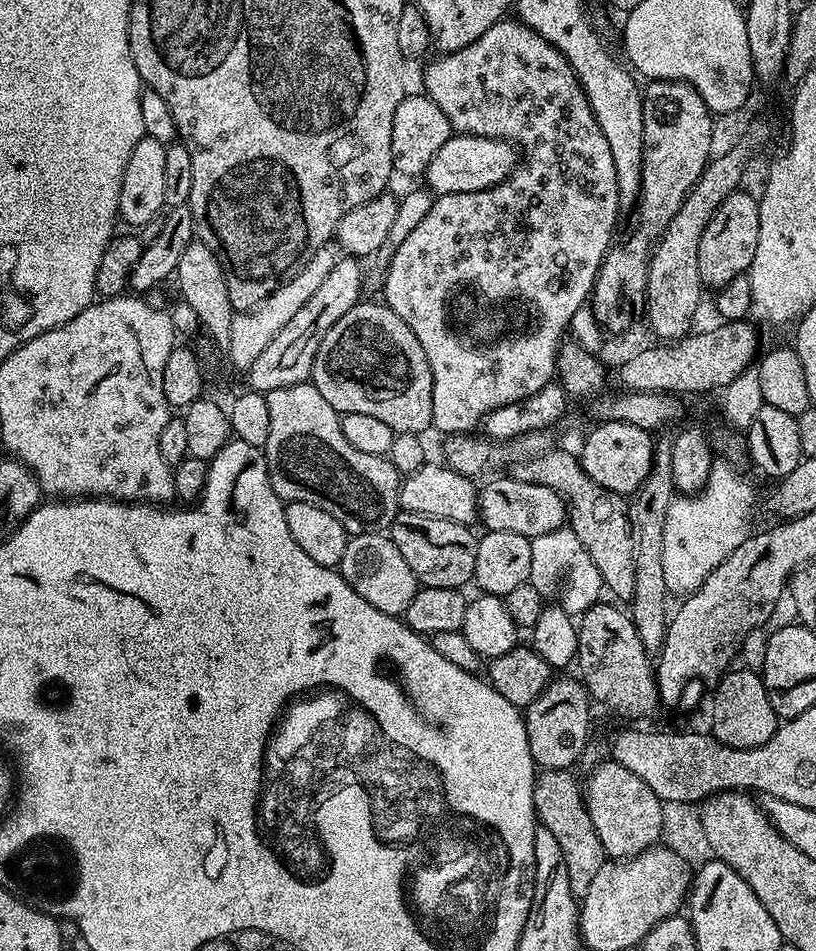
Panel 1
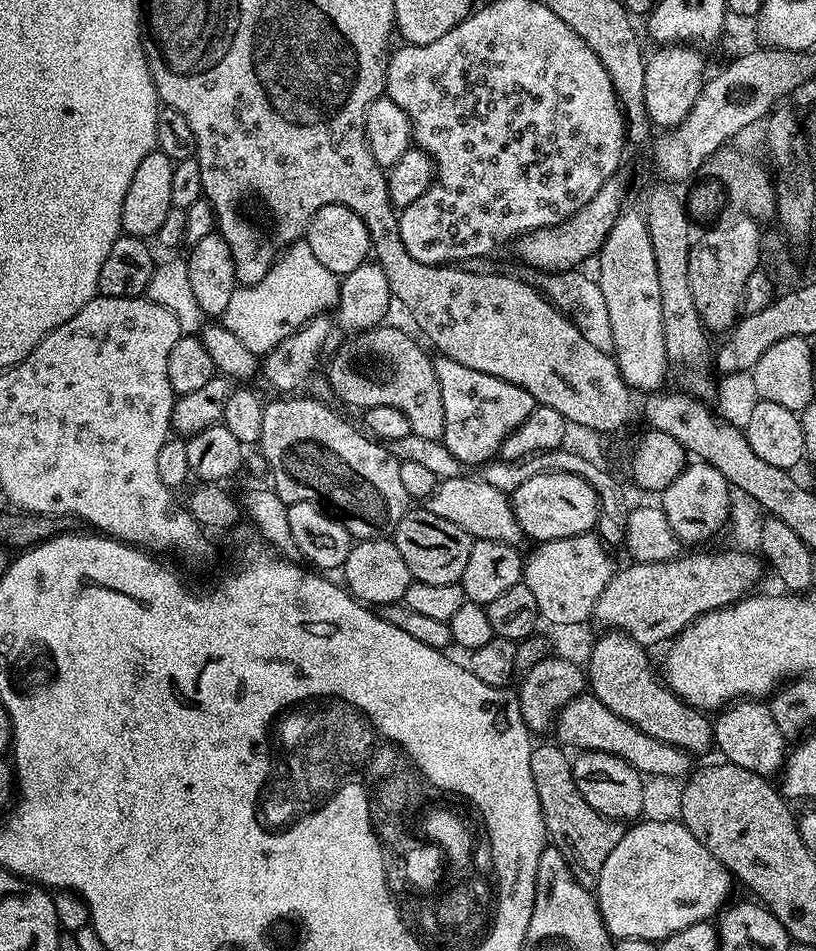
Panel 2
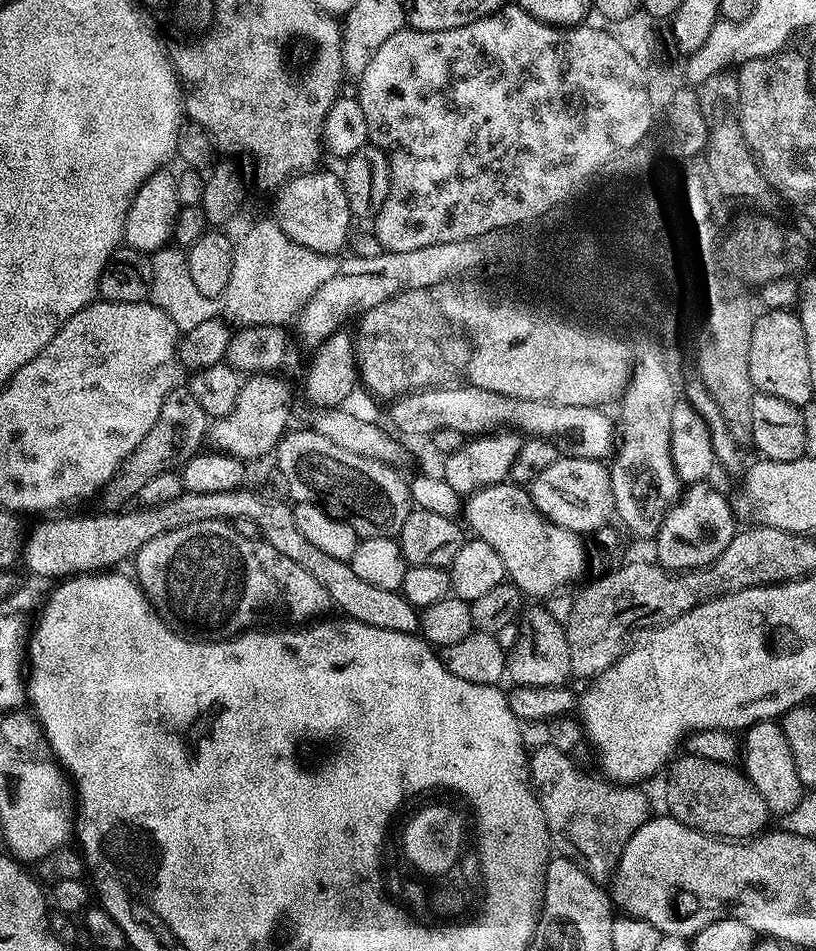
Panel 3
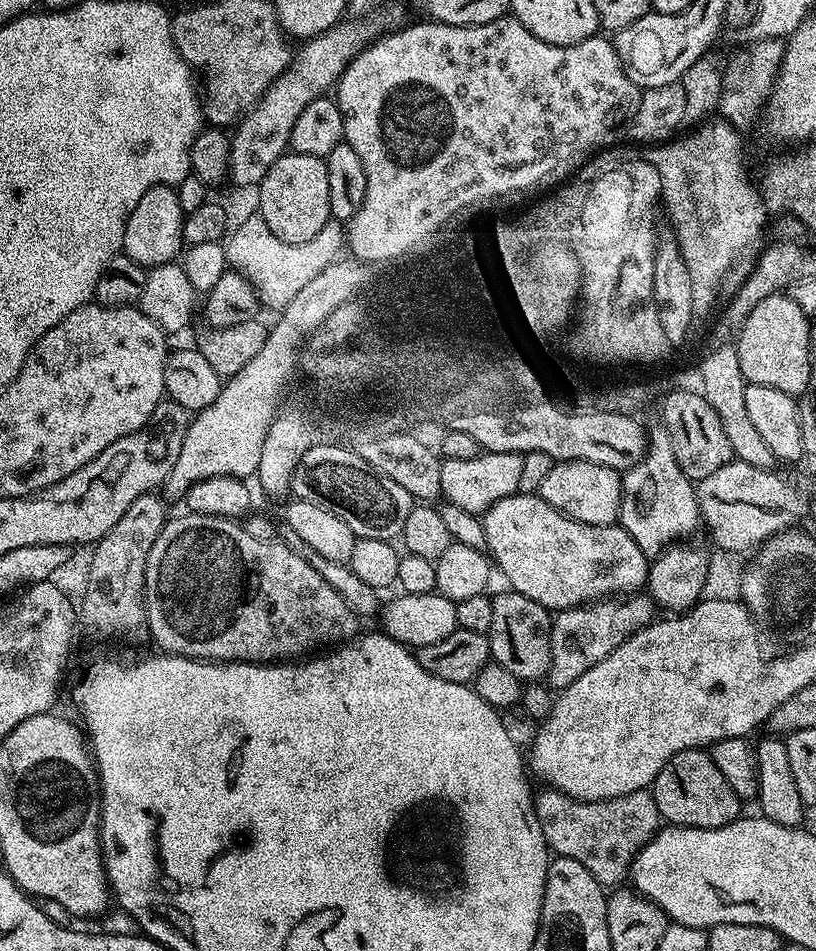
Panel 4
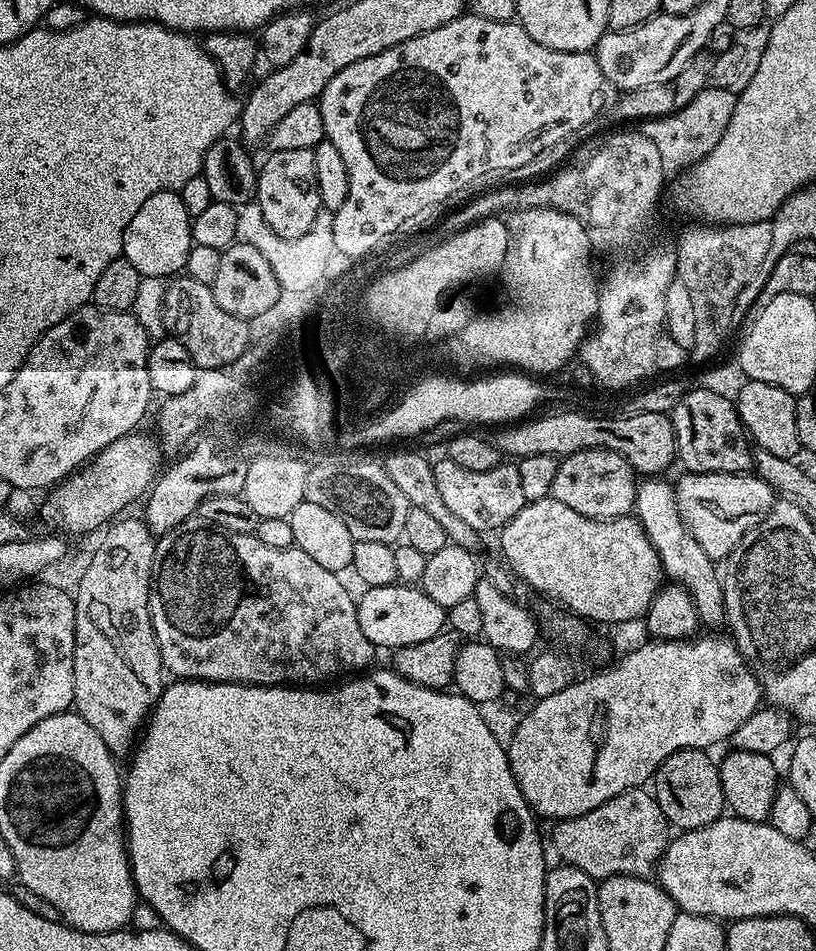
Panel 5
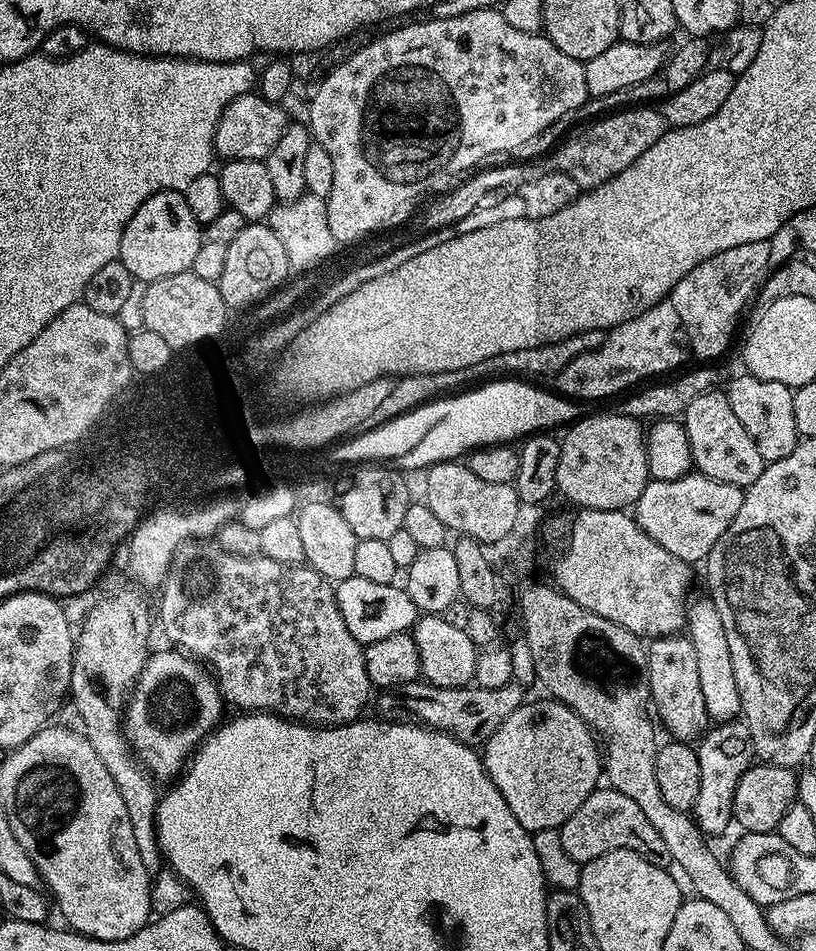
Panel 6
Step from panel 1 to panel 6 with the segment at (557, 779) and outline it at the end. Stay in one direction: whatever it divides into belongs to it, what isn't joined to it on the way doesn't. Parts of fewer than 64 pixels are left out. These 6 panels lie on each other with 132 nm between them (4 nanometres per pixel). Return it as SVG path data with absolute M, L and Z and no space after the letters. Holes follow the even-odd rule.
M610 786L597 787L590 798L586 798L586 802L582 802L582 806L578 806L570 818L566 818L558 831L566 854L570 854L570 858L582 866L610 850L634 850L660 868L668 868L673 863L670 850L666 850L666 842L662 842L658 830L654 830L654 822L642 814L638 802L626 798L626 794Z

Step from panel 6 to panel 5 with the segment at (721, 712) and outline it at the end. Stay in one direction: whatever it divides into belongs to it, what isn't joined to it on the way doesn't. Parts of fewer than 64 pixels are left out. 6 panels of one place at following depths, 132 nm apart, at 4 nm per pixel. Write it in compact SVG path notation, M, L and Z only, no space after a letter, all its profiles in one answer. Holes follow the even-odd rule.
M664 478L641 479L636 485L634 516L639 520L646 538L650 538L667 579L682 585L690 594L690 598L694 598L694 606L701 625L723 625L724 586L717 561L712 560L710 554L702 550L702 546L698 546L694 534L690 534L690 530L682 522L675 487L671 483L667 484Z

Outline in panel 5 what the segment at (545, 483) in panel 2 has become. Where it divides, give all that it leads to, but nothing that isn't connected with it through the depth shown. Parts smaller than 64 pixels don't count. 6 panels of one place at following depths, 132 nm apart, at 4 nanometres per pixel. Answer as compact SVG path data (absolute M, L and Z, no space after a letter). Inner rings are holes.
M584 448L560 460L551 495L586 518L613 520L629 515L635 509L637 483L637 473L633 472L622 454L605 448Z

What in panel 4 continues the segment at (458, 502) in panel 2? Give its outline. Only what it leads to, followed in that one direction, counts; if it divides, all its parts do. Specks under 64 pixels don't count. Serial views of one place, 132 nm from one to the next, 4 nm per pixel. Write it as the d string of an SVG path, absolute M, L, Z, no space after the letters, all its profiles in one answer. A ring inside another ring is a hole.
M517 494L494 502L494 506L482 514L482 523L487 551L499 575L501 572L508 579L507 587L549 610L579 608L581 604L590 604L613 594L631 594L648 583L649 557L638 550L638 542L634 542L619 523L594 526L571 520L550 507L539 494Z

